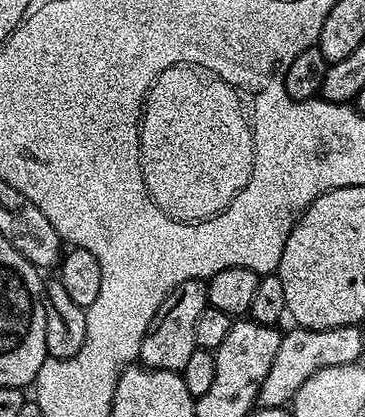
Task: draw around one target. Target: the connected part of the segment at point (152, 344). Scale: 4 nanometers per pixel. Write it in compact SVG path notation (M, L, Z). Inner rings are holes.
M189 279L176 285L172 293L164 297L160 309L156 309L156 317L152 317L152 325L148 325L140 341L138 359L141 366L180 373L196 349L196 321L206 306L206 283L203 280Z

